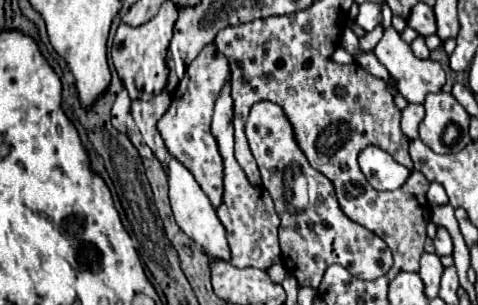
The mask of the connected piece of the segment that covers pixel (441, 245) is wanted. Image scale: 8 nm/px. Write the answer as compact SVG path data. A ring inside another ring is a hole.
M438 225L434 245L436 245L436 255L452 255L452 237L446 231L446 227Z

